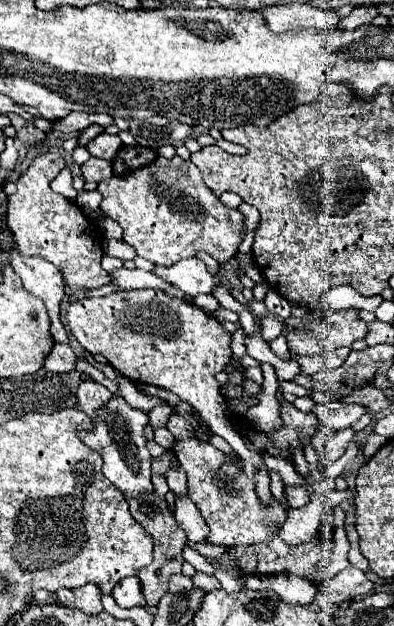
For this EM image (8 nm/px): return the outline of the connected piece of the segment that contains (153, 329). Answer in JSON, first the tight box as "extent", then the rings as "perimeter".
{"extent":[67,290,273,508],"perimeter":[[[121,290],[103,298],[83,298],[69,306],[67,324],[89,354],[101,354],[131,382],[145,382],[177,394],[191,404],[209,430],[215,430],[241,458],[247,478],[255,482],[255,494],[267,508],[273,500],[269,470],[259,452],[245,446],[243,436],[229,424],[227,400],[219,392],[215,374],[231,360],[231,334],[201,308],[173,300],[161,290]]]}

